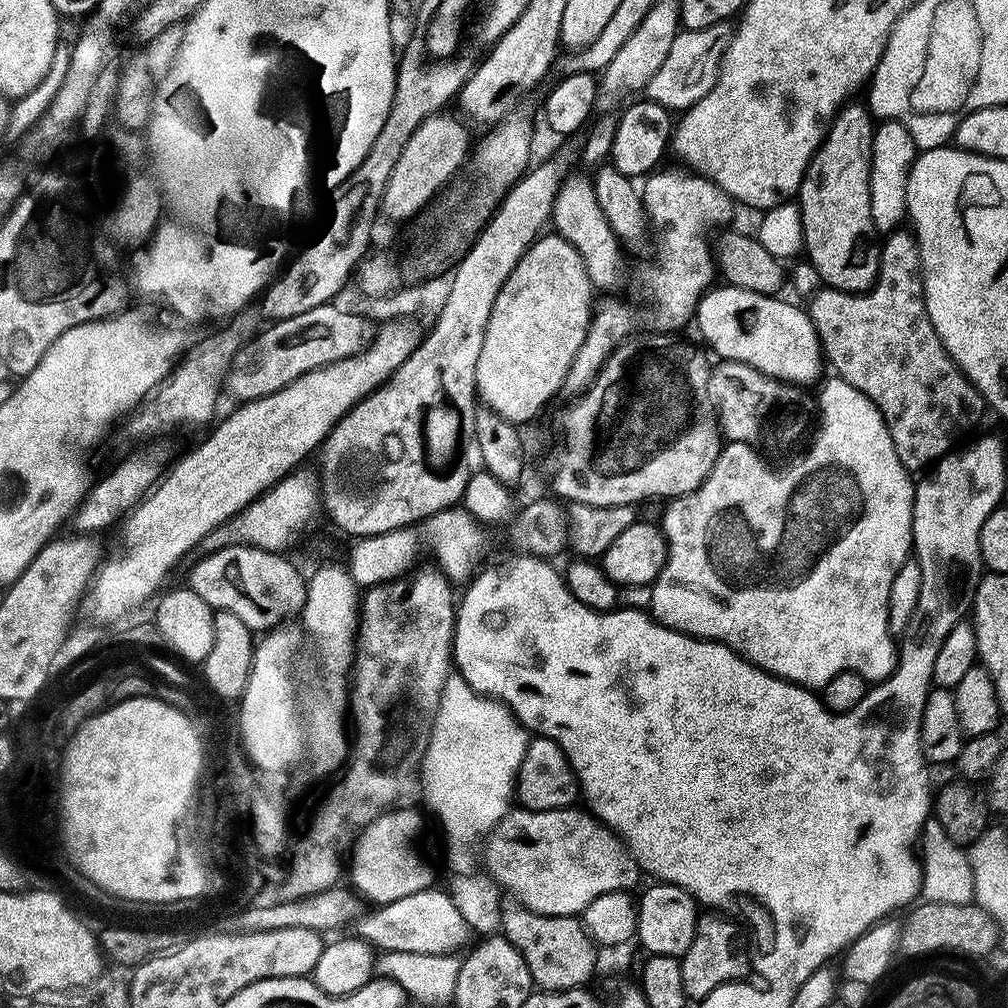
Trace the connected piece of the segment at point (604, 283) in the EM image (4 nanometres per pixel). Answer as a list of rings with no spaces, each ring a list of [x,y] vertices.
[[[565,179],[560,185],[560,193],[552,207],[551,227],[559,235],[571,240],[586,266],[593,289],[604,291],[604,294],[616,294],[624,284],[624,256],[620,253],[622,243],[606,220],[598,202],[595,201],[593,181]]]

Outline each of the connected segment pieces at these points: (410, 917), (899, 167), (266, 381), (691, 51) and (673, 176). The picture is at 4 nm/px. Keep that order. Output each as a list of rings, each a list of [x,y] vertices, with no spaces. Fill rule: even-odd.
[[[433,886],[418,894],[406,894],[406,898],[373,907],[373,912],[365,911],[358,920],[359,939],[368,941],[373,949],[385,952],[410,951],[414,954],[442,955],[460,950],[458,948],[464,943],[469,943],[469,926],[449,893],[444,890],[439,892],[438,889]]]
[[[885,120],[875,125],[872,134],[872,176],[870,178],[870,214],[876,223],[877,233],[888,234],[905,223],[906,182],[908,171],[916,161],[918,149],[911,134],[896,120]]]
[[[330,304],[314,306],[314,310],[306,310],[306,314],[294,314],[285,320],[269,323],[256,337],[245,339],[236,357],[228,367],[226,392],[236,402],[247,402],[266,398],[302,378],[302,374],[310,374],[310,370],[325,368],[344,358],[357,356],[374,335],[374,324],[371,319],[358,314],[346,314]]]
[[[728,22],[677,31],[674,46],[670,46],[670,54],[666,54],[666,62],[662,62],[658,74],[650,78],[646,89],[647,99],[658,102],[676,114],[694,107],[703,96],[710,94],[733,31],[733,25]]]
[[[683,167],[663,168],[653,171],[643,181],[644,186],[642,185],[642,199],[650,232],[652,236],[656,235],[656,257],[641,270],[640,284],[644,287],[645,294],[652,299],[652,312],[656,315],[657,326],[660,327],[657,329],[668,330],[664,328],[680,328],[687,320],[689,323],[696,315],[700,297],[713,287],[715,280],[712,279],[717,279],[718,269],[710,237],[717,230],[731,225],[728,223],[732,220],[734,201],[717,184],[704,176],[697,176],[695,172]]]

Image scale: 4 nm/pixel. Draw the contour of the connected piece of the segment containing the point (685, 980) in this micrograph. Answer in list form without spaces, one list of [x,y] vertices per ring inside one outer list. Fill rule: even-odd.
[[[708,910],[697,915],[694,938],[684,955],[679,957],[682,972],[682,990],[689,1001],[704,1000],[710,990],[718,990],[718,986],[740,982],[749,975],[750,961],[747,951],[736,944],[736,928],[729,917],[715,911]]]

